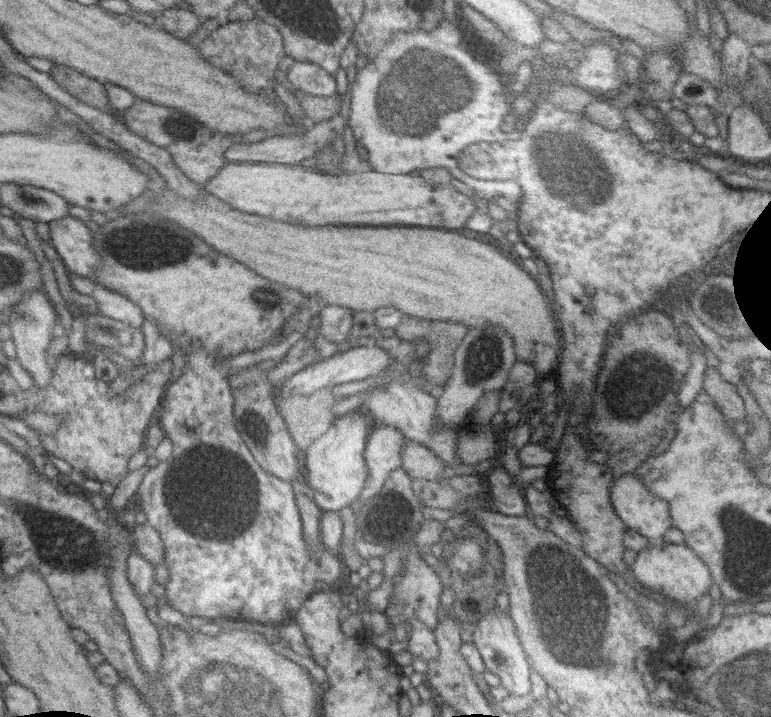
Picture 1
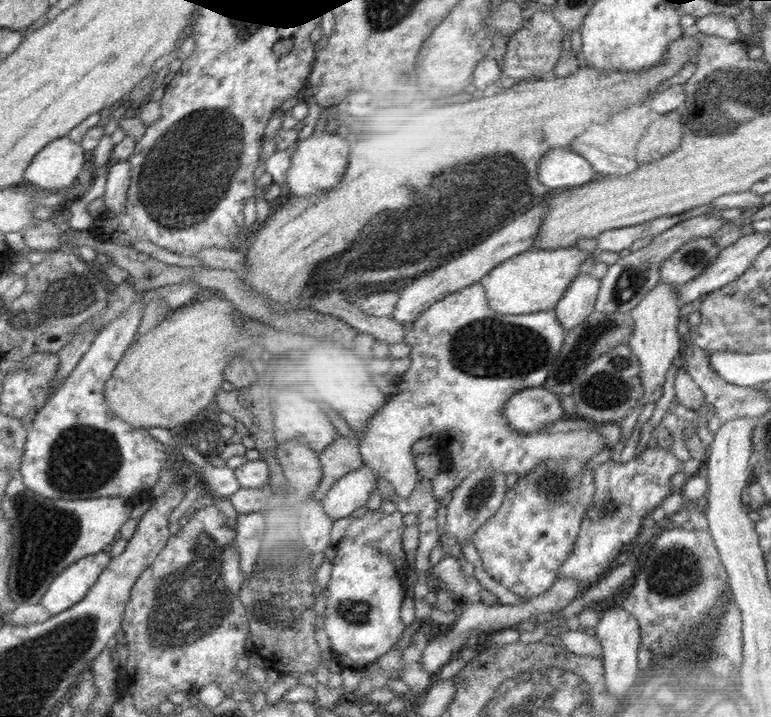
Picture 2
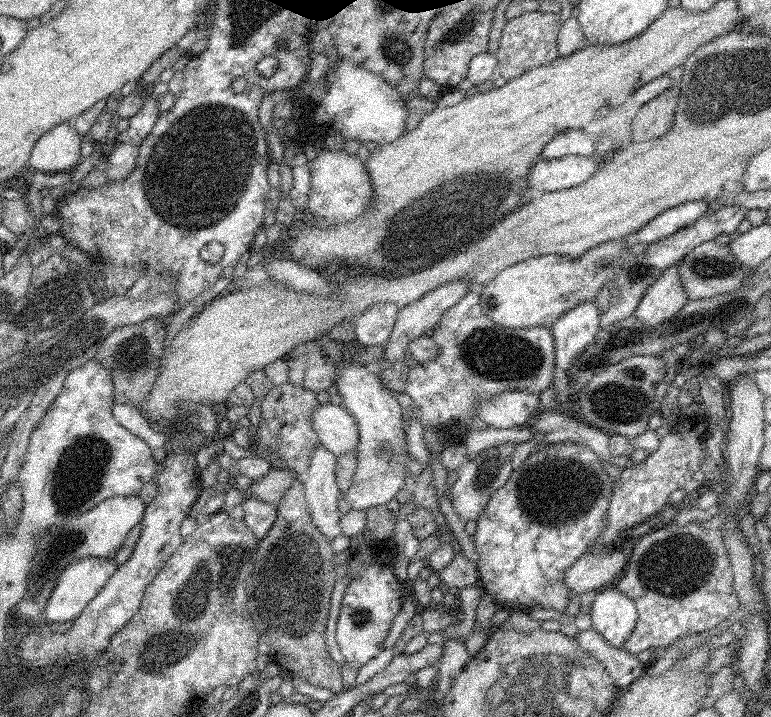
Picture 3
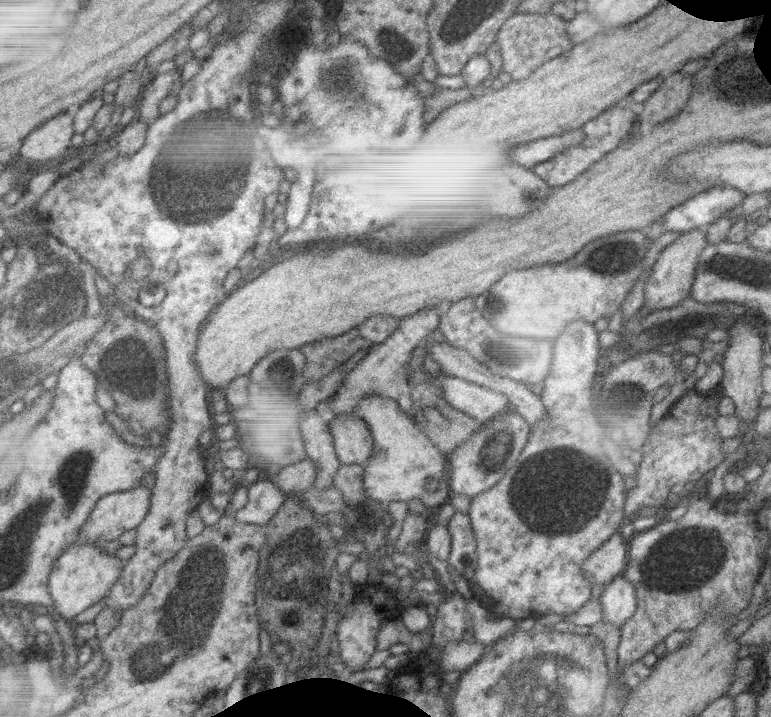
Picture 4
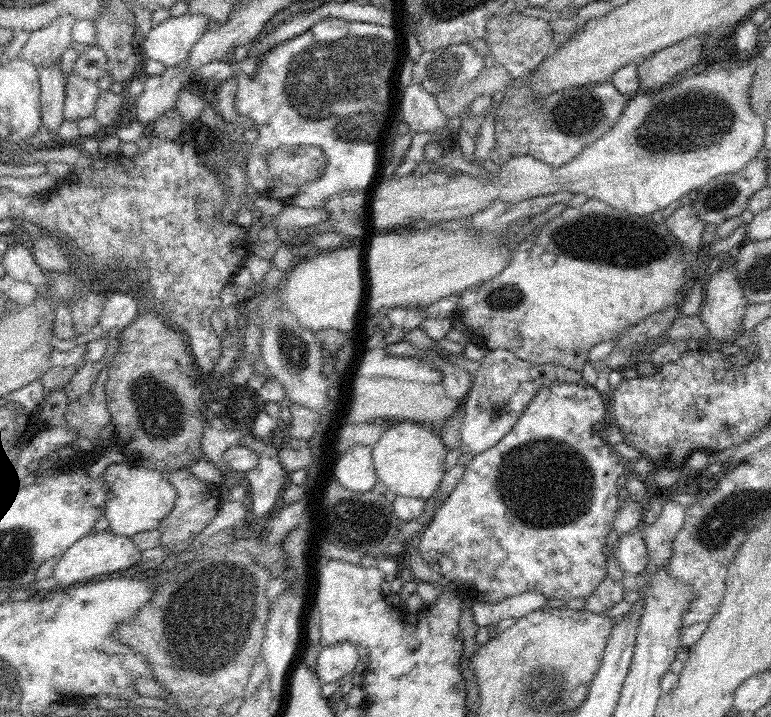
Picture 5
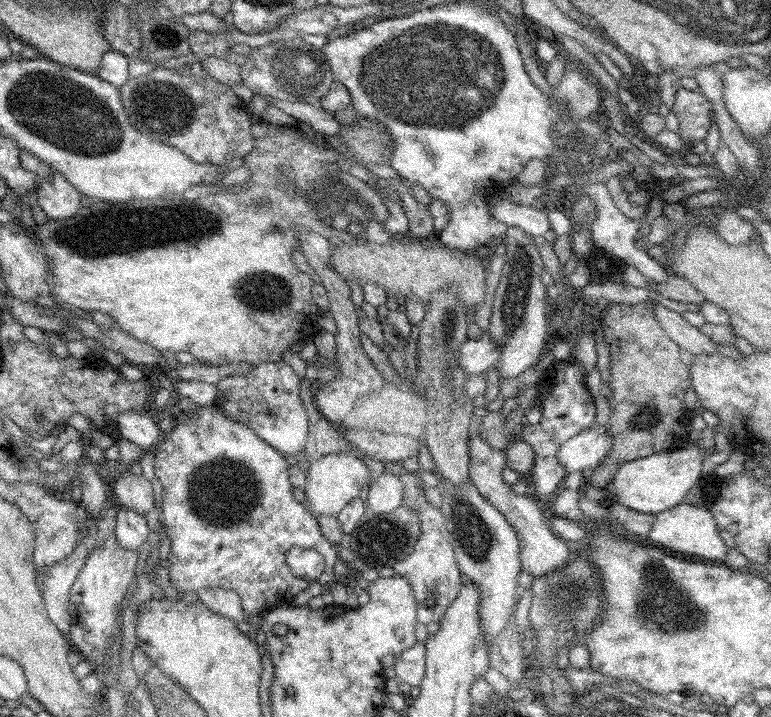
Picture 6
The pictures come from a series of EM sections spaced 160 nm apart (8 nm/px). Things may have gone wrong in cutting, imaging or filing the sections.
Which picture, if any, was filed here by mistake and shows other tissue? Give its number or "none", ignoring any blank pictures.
none

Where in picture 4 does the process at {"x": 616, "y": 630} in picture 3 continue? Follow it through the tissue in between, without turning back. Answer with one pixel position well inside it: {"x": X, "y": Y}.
{"x": 617, "y": 599}

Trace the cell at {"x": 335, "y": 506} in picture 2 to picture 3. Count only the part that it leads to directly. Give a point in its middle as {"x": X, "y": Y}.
{"x": 381, "y": 454}

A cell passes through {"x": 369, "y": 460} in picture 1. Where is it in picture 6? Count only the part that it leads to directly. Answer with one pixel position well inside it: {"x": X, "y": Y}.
{"x": 385, "y": 495}

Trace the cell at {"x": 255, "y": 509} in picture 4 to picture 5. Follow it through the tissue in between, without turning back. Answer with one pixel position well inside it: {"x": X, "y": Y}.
{"x": 266, "y": 479}

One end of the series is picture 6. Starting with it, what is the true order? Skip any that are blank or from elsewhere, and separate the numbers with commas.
6, 5, 1, 4, 3, 2

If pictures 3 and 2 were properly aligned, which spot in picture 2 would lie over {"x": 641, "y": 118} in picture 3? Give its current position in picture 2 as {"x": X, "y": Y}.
{"x": 649, "y": 126}

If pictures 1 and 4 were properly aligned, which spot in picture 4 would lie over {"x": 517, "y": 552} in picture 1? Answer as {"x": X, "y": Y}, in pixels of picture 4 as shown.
{"x": 239, "y": 557}

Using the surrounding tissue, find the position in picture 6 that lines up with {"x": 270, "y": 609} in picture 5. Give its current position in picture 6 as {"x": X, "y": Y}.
{"x": 511, "y": 603}

